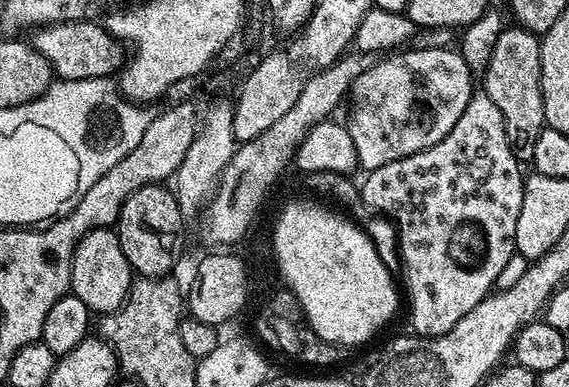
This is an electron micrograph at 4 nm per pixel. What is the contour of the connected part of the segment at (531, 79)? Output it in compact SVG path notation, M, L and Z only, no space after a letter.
M521 27L513 28L503 28L500 39L496 39L484 74L484 91L488 99L500 107L500 115L504 115L504 131L516 159L529 163L536 138L546 125L542 98L542 43L539 34L529 33Z

